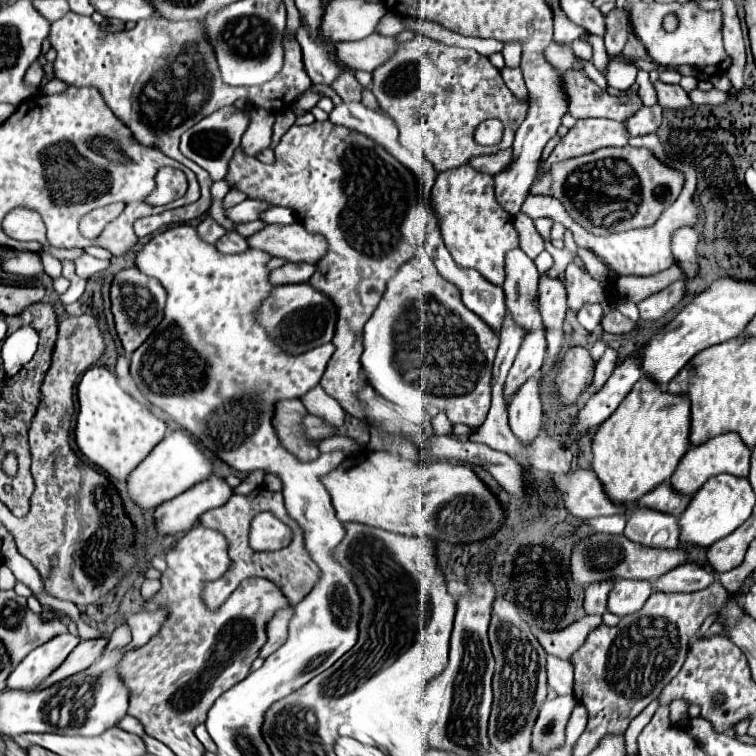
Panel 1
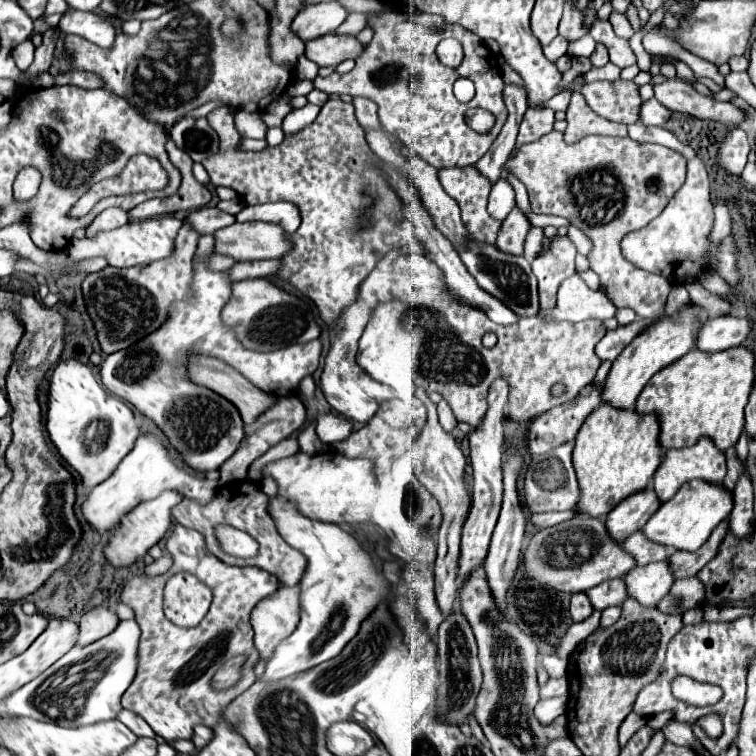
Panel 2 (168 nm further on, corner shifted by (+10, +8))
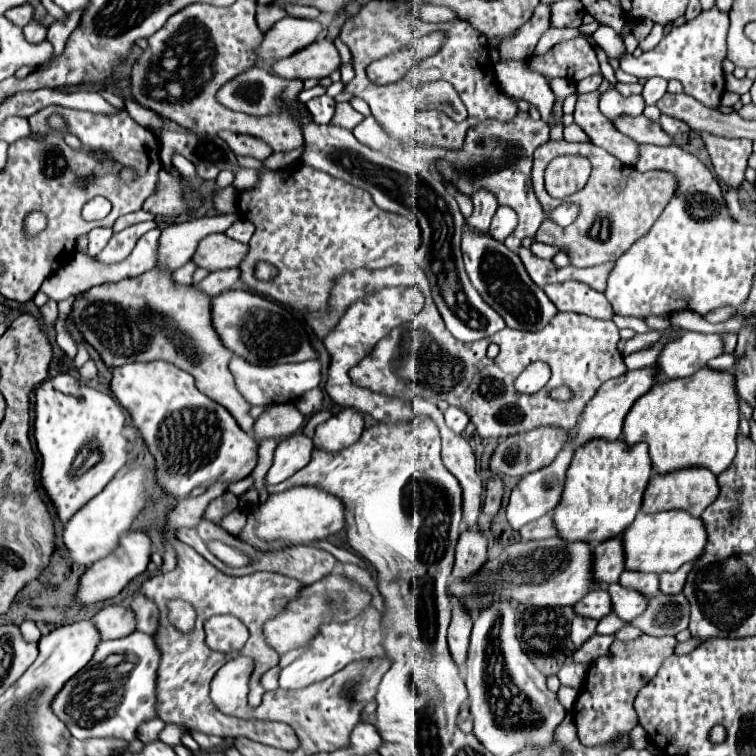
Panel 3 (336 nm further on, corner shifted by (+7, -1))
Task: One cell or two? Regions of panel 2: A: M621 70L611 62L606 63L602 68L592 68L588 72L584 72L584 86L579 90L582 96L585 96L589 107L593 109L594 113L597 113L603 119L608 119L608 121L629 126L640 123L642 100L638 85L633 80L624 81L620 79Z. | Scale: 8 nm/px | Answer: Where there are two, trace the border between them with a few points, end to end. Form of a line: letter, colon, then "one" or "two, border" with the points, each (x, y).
A: two, border (619, 79), (597, 79), (584, 84)

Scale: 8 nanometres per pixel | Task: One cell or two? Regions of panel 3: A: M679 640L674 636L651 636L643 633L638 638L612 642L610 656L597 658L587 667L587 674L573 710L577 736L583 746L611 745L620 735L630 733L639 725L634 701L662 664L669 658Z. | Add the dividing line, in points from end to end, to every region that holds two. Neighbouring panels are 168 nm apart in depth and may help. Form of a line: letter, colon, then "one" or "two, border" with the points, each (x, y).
A: one

